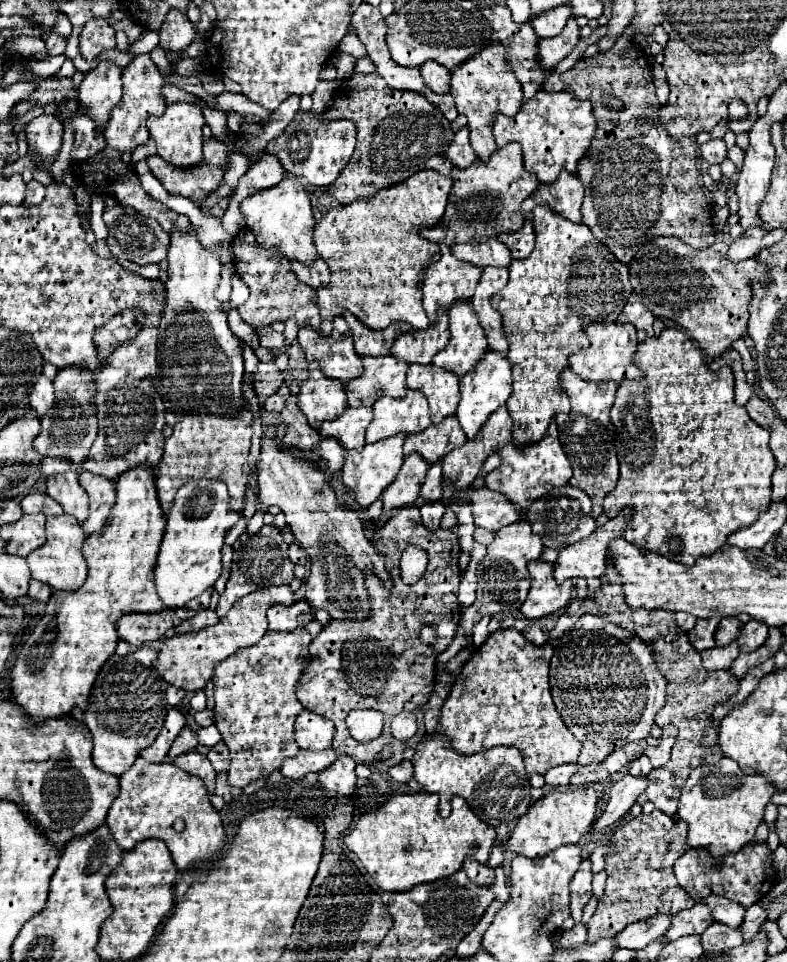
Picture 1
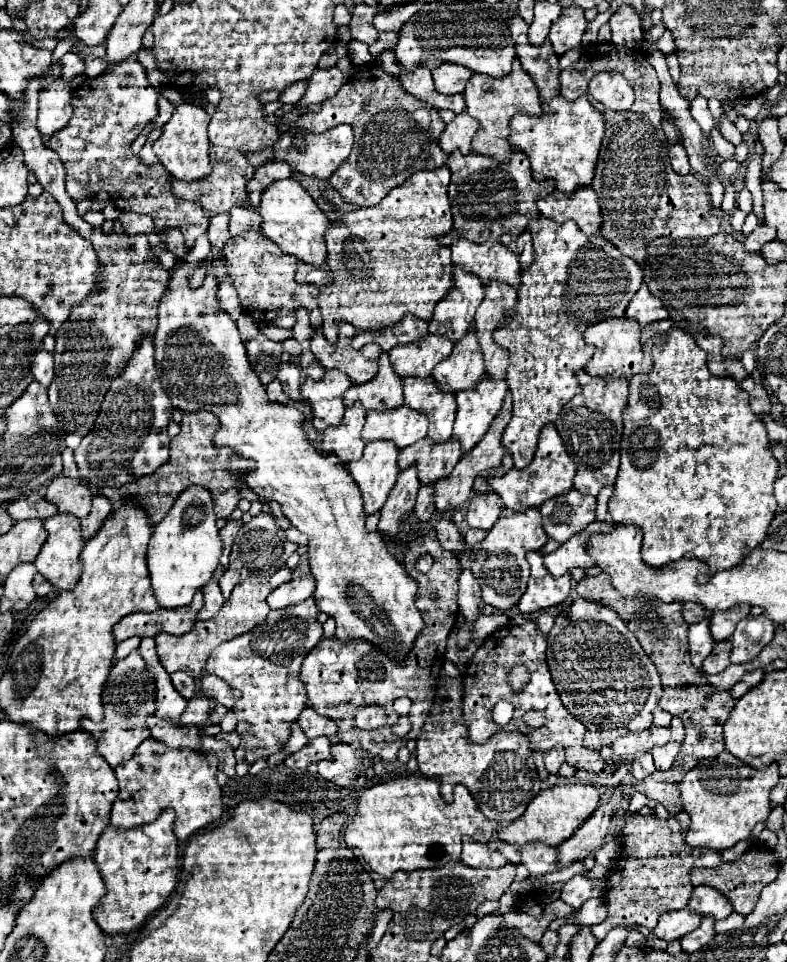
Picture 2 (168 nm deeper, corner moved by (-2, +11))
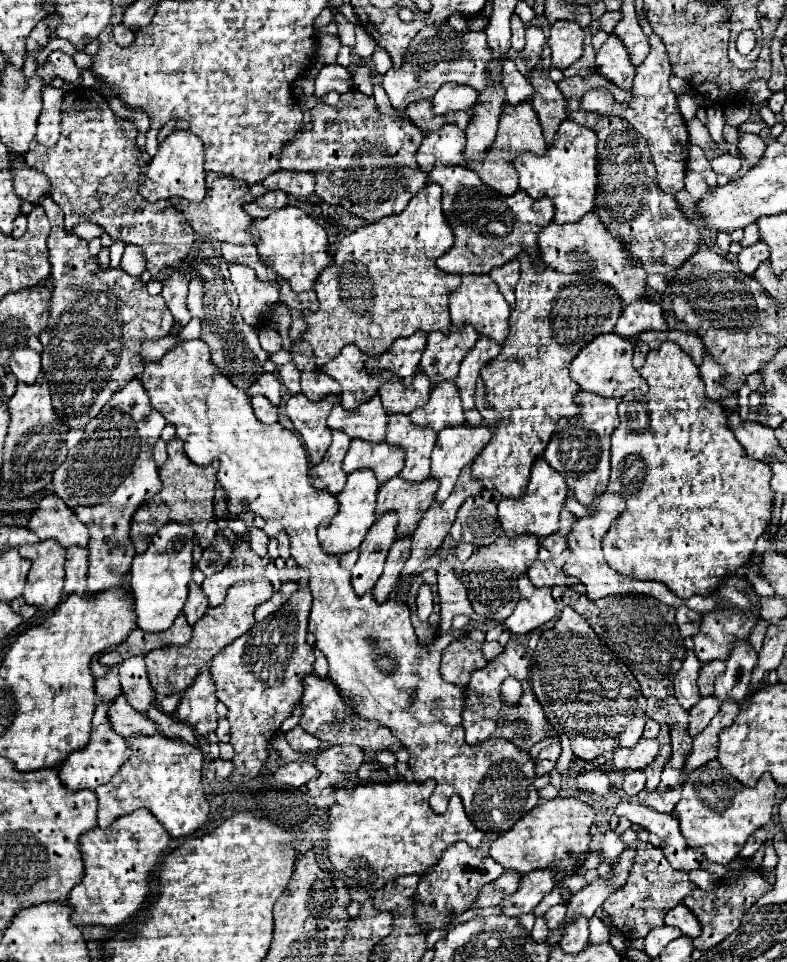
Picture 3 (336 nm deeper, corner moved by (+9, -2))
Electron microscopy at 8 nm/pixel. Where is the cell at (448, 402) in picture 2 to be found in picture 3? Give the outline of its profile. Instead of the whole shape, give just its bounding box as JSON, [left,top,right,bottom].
[387,414,437,482]

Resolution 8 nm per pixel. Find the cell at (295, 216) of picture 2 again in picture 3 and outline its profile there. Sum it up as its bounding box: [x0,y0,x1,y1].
[249,206,331,292]

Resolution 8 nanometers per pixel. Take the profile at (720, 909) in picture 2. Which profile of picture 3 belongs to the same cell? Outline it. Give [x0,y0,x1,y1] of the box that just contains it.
[665,904,701,938]

